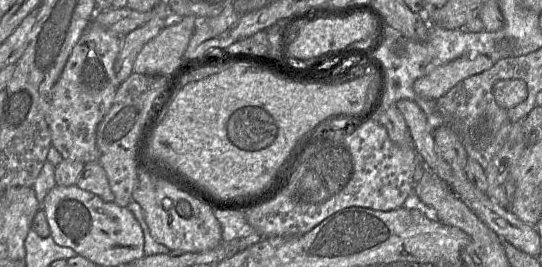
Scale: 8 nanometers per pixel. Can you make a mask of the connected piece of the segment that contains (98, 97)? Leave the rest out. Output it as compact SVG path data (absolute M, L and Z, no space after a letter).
M92 18L73 48L58 81L51 89L47 123L51 132L52 147L61 154L63 160L74 160L84 164L99 160L99 149L96 143L97 126L111 108L120 85L114 71L114 64L121 50L122 38L108 31Z

